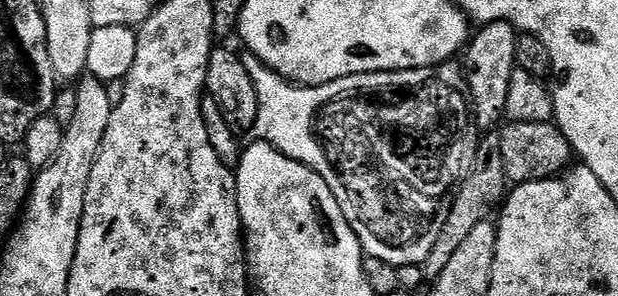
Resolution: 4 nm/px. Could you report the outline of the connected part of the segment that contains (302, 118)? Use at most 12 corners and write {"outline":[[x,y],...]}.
{"outline":[[432,69],[280,78],[252,133],[319,172],[366,257],[424,265],[479,129]]}

